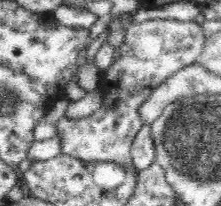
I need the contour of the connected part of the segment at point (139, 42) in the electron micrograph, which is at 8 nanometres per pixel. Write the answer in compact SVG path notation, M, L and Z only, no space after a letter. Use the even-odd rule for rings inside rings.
M152 19L128 26L118 51L120 56L100 77L98 88L104 93L102 107L88 118L60 119L56 136L61 137L62 153L86 165L116 163L118 167L132 167L131 147L144 125L140 106L152 90L180 68L197 64L204 42L202 25L195 21Z

